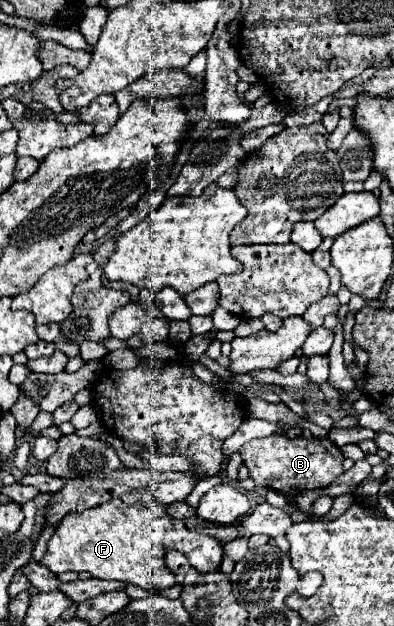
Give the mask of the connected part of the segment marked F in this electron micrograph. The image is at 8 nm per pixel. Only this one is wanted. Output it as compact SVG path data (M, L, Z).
M118 498L84 510L82 514L72 512L64 516L48 542L44 558L46 566L54 574L62 574L68 570L86 570L94 578L122 580L150 592L160 592L174 586L172 572L164 564L166 550L184 552L190 566L194 566L202 574L218 570L222 560L222 548L216 538L190 532L182 520L170 518L162 504L152 504L152 508L140 508L126 506Z

